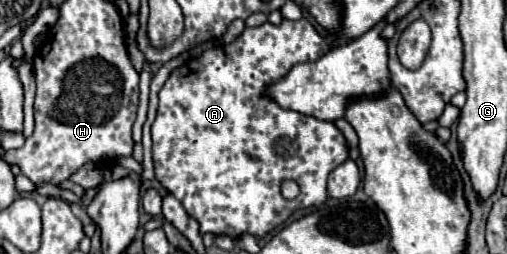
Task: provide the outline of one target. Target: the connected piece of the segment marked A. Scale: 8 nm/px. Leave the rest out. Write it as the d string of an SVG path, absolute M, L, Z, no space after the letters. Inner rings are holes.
M305 17L299 21L283 19L281 25L263 23L259 27L247 27L231 45L209 49L199 59L171 73L159 91L157 119L151 127L155 177L199 221L201 233L227 233L233 237L251 233L263 237L283 225L293 211L325 203L329 173L349 157L345 137L333 123L321 123L295 111L281 111L277 103L261 99L257 91L265 83L281 79L293 63L305 63L325 55L331 49L331 39L333 35L321 37ZM283 179L295 179L301 187L301 193L293 201L281 197L279 185Z

